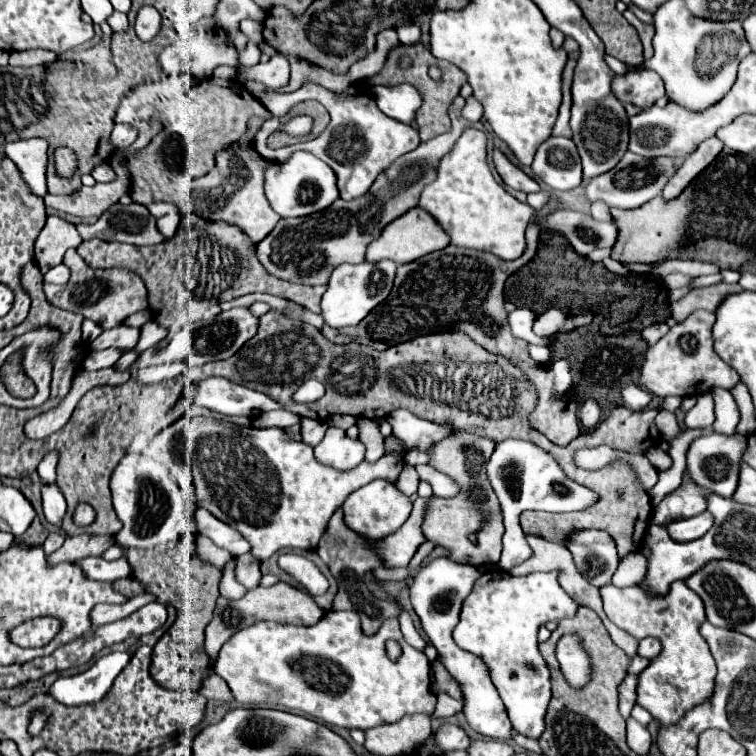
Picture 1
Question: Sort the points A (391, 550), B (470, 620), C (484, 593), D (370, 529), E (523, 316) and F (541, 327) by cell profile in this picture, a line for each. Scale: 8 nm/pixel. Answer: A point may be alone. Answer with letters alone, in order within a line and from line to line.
A
B C
D
E
F

